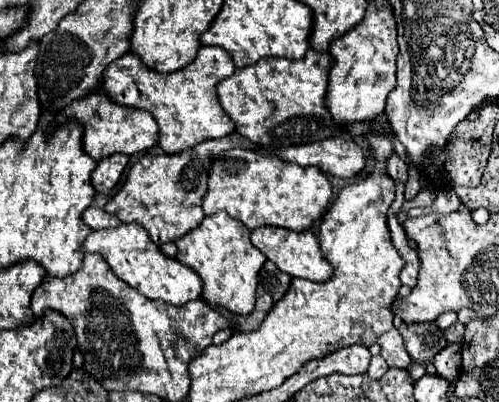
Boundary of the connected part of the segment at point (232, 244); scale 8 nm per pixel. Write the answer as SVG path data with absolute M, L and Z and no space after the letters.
M223 212L205 216L199 228L179 238L175 246L177 246L175 260L195 270L203 280L201 298L209 306L223 306L225 310L237 316L251 314L255 306L257 274L267 258L263 258L263 252L251 244L249 230L239 220L229 218L229 214Z

